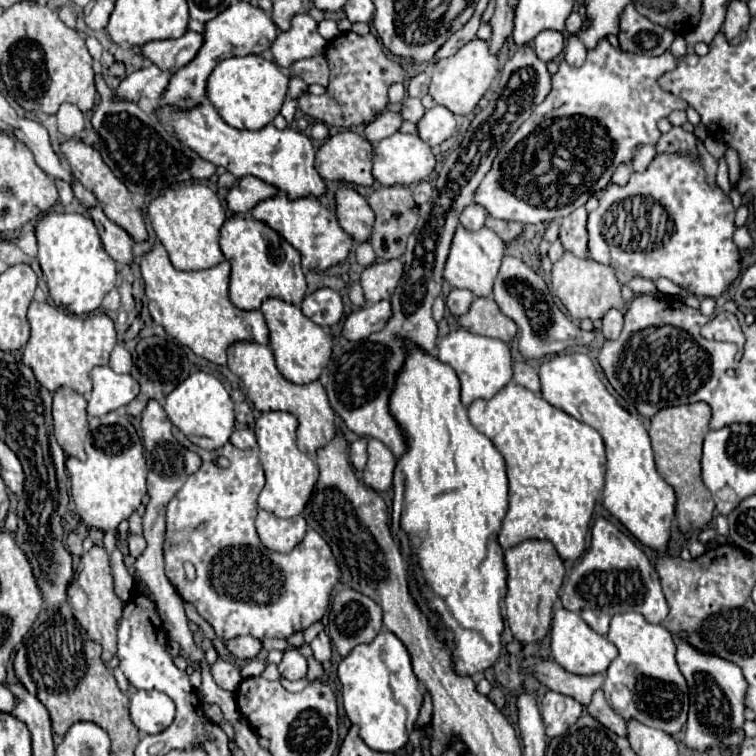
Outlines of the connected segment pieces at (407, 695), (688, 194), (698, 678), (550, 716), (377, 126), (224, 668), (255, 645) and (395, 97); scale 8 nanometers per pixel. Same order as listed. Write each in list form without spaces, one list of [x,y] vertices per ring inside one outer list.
[[[389,630],[379,632],[373,642],[369,644],[357,644],[345,658],[339,662],[339,682],[341,682],[341,694],[343,694],[343,706],[353,724],[359,726],[359,736],[371,750],[379,752],[397,752],[407,744],[407,706],[415,706],[415,718],[419,714],[421,702],[423,702],[423,692],[419,688],[419,680],[413,672],[411,666],[411,656],[403,642]]]
[[[657,154],[647,170],[633,172],[625,186],[609,184],[599,194],[599,206],[589,212],[587,218],[587,256],[613,266],[621,284],[627,284],[635,276],[649,280],[669,278],[695,296],[717,298],[739,274],[739,248],[733,244],[733,218],[735,208],[731,200],[719,188],[711,190],[707,186],[705,172],[697,162],[673,154]]]
[[[687,632],[675,636],[677,644],[677,664],[689,684],[689,720],[685,726],[685,744],[695,750],[707,750],[711,746],[739,746],[745,738],[743,734],[743,708],[747,682],[737,664],[707,654],[695,648],[687,640]]]
[[[549,690],[541,700],[541,716],[549,738],[561,736],[569,726],[577,722],[581,712],[583,712],[583,706],[575,698],[559,692]]]
[[[383,110],[381,114],[375,116],[373,122],[369,122],[369,124],[365,126],[365,138],[367,138],[371,144],[375,144],[375,142],[379,142],[379,140],[383,140],[383,138],[395,134],[397,128],[401,126],[401,122],[403,122],[403,120],[401,120],[401,116],[399,116],[397,112],[393,112],[393,110]]]
[[[217,660],[211,668],[211,674],[213,674],[213,680],[219,688],[227,690],[227,692],[235,692],[241,684],[241,674],[237,670],[237,666],[225,662],[225,660]]]
[[[237,636],[233,640],[227,640],[227,650],[241,660],[253,660],[263,650],[263,644],[251,636]]]
[[[401,82],[389,86],[389,102],[391,104],[401,104],[405,100],[405,88]]]

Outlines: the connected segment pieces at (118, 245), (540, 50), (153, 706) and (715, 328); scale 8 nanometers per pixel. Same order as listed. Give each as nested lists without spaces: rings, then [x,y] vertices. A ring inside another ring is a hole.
[[[91,206],[83,214],[91,216],[91,220],[95,222],[107,254],[113,260],[117,260],[117,262],[129,264],[133,260],[133,254],[131,254],[131,242],[133,242],[133,238],[121,226],[117,226],[115,222],[111,222],[99,206]]]
[[[543,30],[535,40],[533,40],[533,50],[535,54],[543,60],[549,62],[555,56],[561,54],[561,50],[565,48],[565,40],[563,34],[555,32],[555,30]]]
[[[135,690],[131,694],[131,720],[141,734],[157,734],[175,718],[175,704],[157,690]]]
[[[731,312],[717,314],[711,322],[707,322],[701,328],[701,334],[707,340],[715,338],[715,340],[723,340],[723,342],[735,342],[737,344],[737,354],[742,355],[743,332],[741,332],[741,326],[739,326],[735,314],[731,314]]]

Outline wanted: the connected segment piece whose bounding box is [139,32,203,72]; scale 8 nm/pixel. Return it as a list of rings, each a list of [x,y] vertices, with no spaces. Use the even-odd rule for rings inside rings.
[[[185,32],[181,38],[175,40],[159,40],[147,42],[139,46],[141,56],[151,60],[161,70],[177,70],[195,58],[199,46],[203,44],[203,36],[199,32]]]

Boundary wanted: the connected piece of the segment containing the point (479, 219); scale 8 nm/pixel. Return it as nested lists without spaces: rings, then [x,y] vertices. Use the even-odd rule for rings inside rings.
[[[471,204],[471,206],[467,206],[467,210],[463,210],[463,214],[459,216],[459,222],[461,222],[461,226],[465,230],[475,232],[475,230],[481,230],[485,226],[485,216],[487,214],[485,214],[485,210],[481,206]]]

